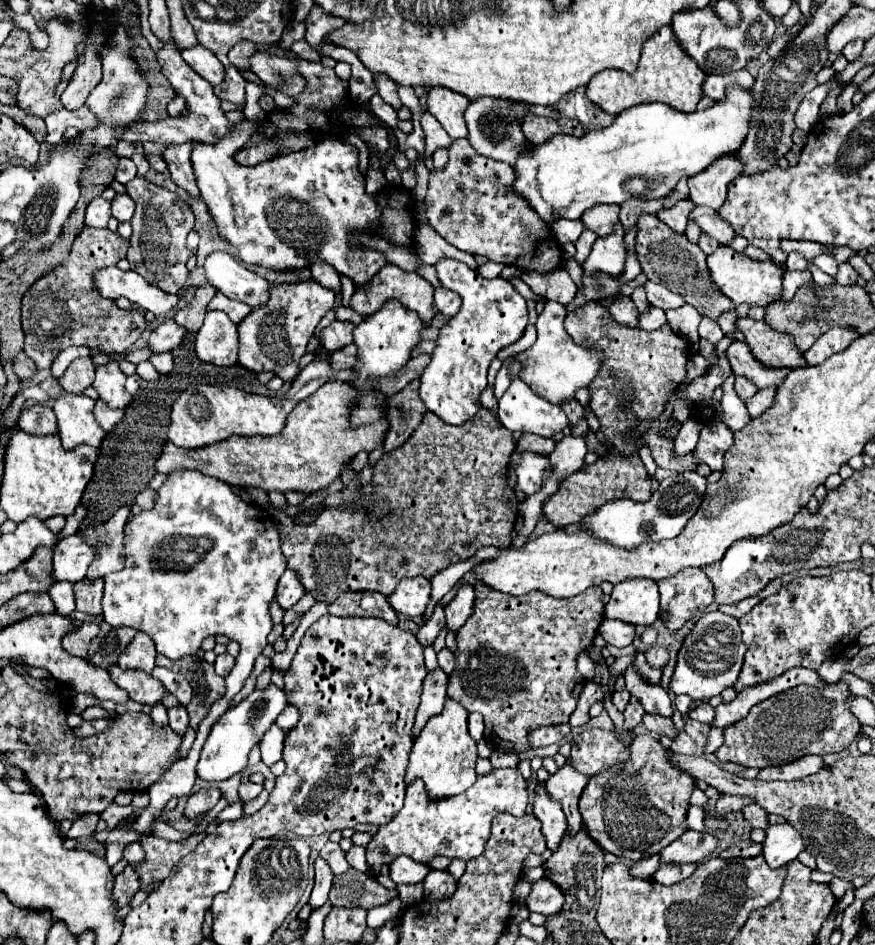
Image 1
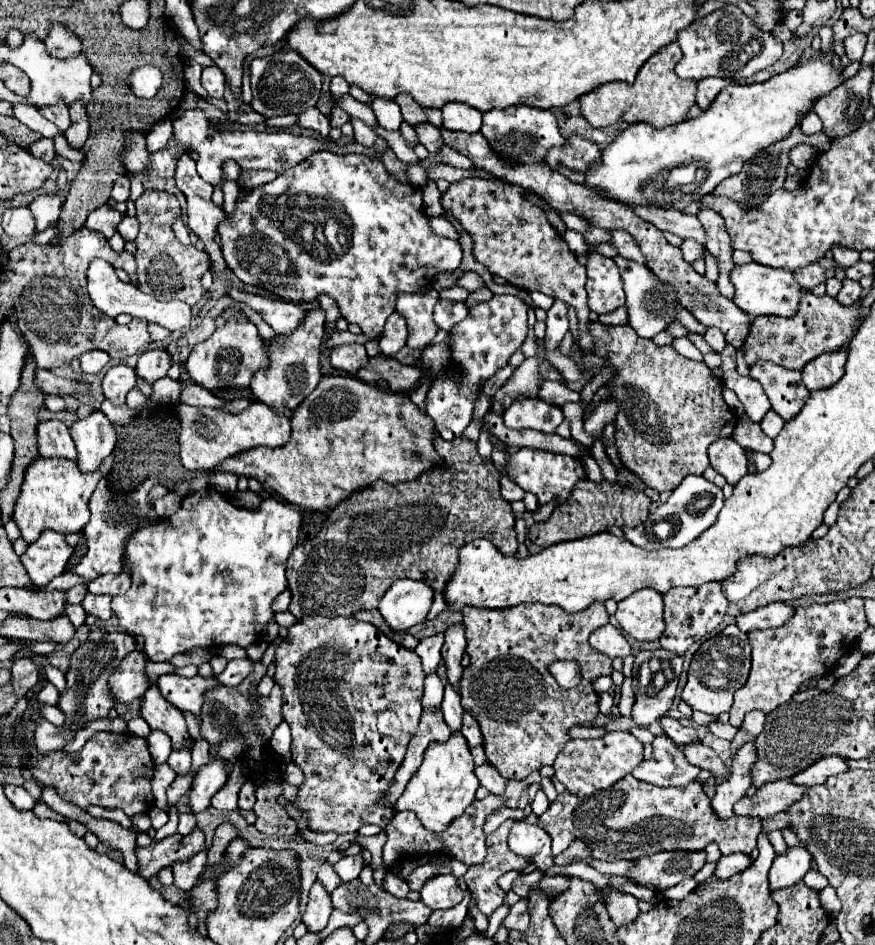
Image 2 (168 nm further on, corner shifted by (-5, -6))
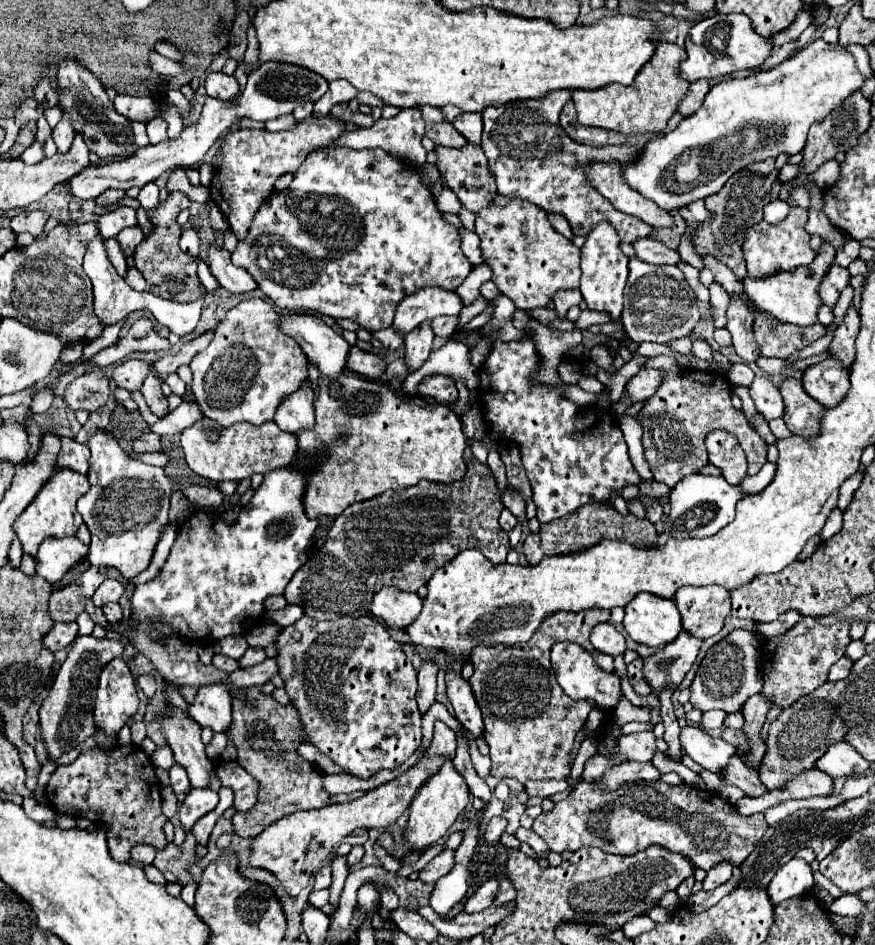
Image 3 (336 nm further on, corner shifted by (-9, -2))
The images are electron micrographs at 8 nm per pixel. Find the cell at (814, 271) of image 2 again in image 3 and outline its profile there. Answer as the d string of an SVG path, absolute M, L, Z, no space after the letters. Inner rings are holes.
M833 263L829 267L829 271L825 273L825 279L821 281L821 289L819 289L819 295L821 295L821 301L829 307L833 307L839 299L839 293L843 291L843 287L849 283L849 271L839 267L837 263Z

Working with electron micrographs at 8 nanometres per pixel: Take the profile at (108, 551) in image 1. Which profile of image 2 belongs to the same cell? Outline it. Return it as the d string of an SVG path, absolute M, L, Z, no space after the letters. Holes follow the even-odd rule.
M121 573L121 575L101 575L101 577L93 579L87 587L89 587L89 593L93 593L93 595L117 597L117 595L123 595L131 587L131 577L127 573Z

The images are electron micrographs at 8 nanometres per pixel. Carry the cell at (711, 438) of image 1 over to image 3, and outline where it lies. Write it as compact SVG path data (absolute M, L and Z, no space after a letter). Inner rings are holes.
M713 431L709 433L709 437L705 437L705 445L709 463L717 465L723 471L727 483L741 483L741 479L747 475L747 461L737 439L733 439L733 435L725 431Z

